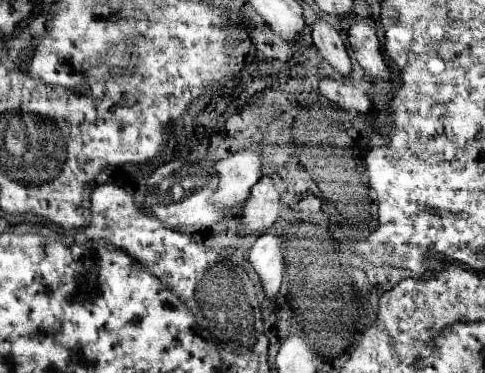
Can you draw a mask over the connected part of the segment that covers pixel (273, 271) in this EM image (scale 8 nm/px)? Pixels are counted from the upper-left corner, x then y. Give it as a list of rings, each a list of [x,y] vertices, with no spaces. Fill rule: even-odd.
[[[260,238],[248,252],[248,262],[260,276],[266,298],[274,304],[284,280],[284,262],[282,262],[282,238]]]

